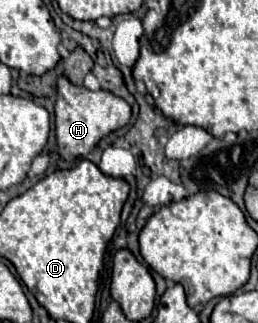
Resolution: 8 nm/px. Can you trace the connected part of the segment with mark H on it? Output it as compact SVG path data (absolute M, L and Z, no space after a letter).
M58 77L58 101L56 101L56 143L58 153L64 161L72 163L78 157L86 157L102 137L128 125L132 117L130 105L108 93L108 91L88 91L86 87L72 85L66 77Z

